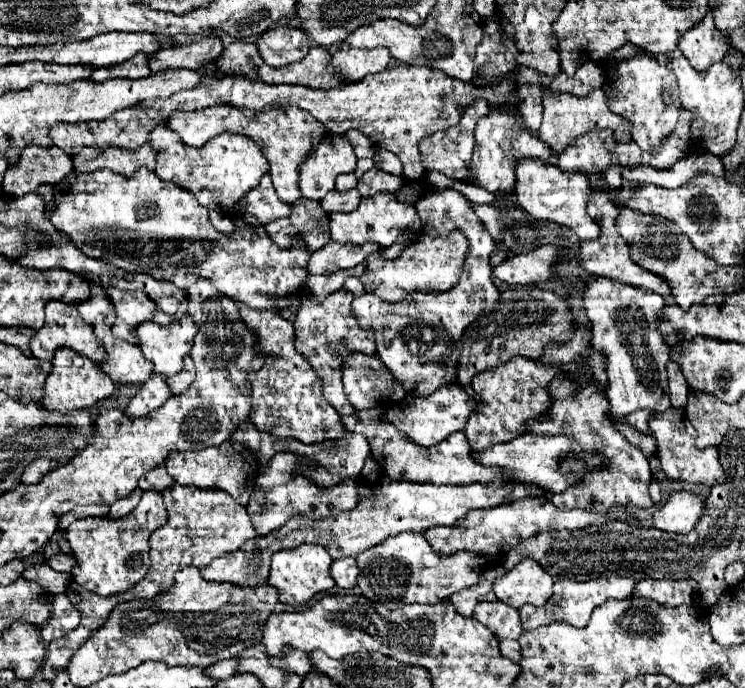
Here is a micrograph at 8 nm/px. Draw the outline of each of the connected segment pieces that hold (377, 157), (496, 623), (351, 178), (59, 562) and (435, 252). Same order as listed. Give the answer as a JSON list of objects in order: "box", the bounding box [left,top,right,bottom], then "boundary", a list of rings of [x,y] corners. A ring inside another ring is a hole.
[{"box":[374,150,402,176],"boundary":[[[376,150],[374,154],[374,166],[388,172],[388,174],[396,174],[402,176],[402,162],[390,152],[390,150]]]},{"box":[472,600,522,640],"boundary":[[[500,600],[494,602],[480,602],[474,608],[472,614],[478,622],[482,622],[484,626],[488,626],[498,638],[510,638],[516,640],[522,634],[522,626],[520,626],[520,614],[516,608],[506,606]]]},{"box":[336,172,358,190],"boundary":[[[352,172],[350,174],[340,174],[336,178],[336,190],[352,190],[352,188],[356,188],[356,182],[358,182],[358,178]]]},{"box":[46,554,74,572],"boundary":[[[54,554],[50,560],[46,560],[54,570],[58,572],[70,572],[74,568],[74,554]]]},{"box":[362,230,468,302],"boundary":[[[452,230],[446,236],[424,236],[418,242],[412,242],[404,248],[404,252],[394,258],[382,258],[380,252],[372,252],[366,258],[366,268],[362,274],[362,284],[366,292],[376,294],[386,302],[400,302],[408,292],[414,290],[450,290],[464,268],[468,254],[468,238],[462,230]]]}]

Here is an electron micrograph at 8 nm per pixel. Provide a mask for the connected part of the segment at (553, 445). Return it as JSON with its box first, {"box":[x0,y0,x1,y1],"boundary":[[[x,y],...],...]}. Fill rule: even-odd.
{"box":[472,434,582,492],"boundary":[[[520,434],[510,442],[494,444],[482,452],[472,450],[472,458],[476,462],[482,462],[482,466],[510,470],[510,474],[514,474],[514,478],[522,478],[524,482],[538,484],[550,492],[564,492],[570,484],[580,480],[574,474],[562,474],[556,464],[558,458],[562,458],[562,456],[580,456],[580,454],[582,454],[582,448],[564,436],[536,436],[536,434]]]}

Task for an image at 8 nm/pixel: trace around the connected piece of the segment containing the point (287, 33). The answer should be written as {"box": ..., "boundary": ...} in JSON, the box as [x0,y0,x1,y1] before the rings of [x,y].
{"box":[256,26,310,68],"boundary":[[[292,26],[266,30],[266,34],[260,34],[256,46],[262,60],[276,68],[302,60],[310,48],[304,30]]]}

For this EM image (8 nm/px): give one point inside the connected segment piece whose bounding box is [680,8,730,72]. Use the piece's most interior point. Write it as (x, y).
(703, 45)

